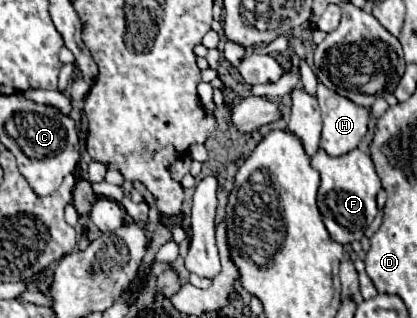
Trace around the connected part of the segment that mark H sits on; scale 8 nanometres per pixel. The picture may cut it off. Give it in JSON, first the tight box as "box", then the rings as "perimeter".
{"box":[318,84,370,156],"perimeter":[[[318,84],[318,104],[322,110],[322,136],[320,136],[320,148],[324,148],[330,156],[342,156],[354,148],[360,146],[362,138],[366,136],[368,130],[368,122],[370,122],[370,108],[358,106],[352,100],[328,90],[326,86]]]}

